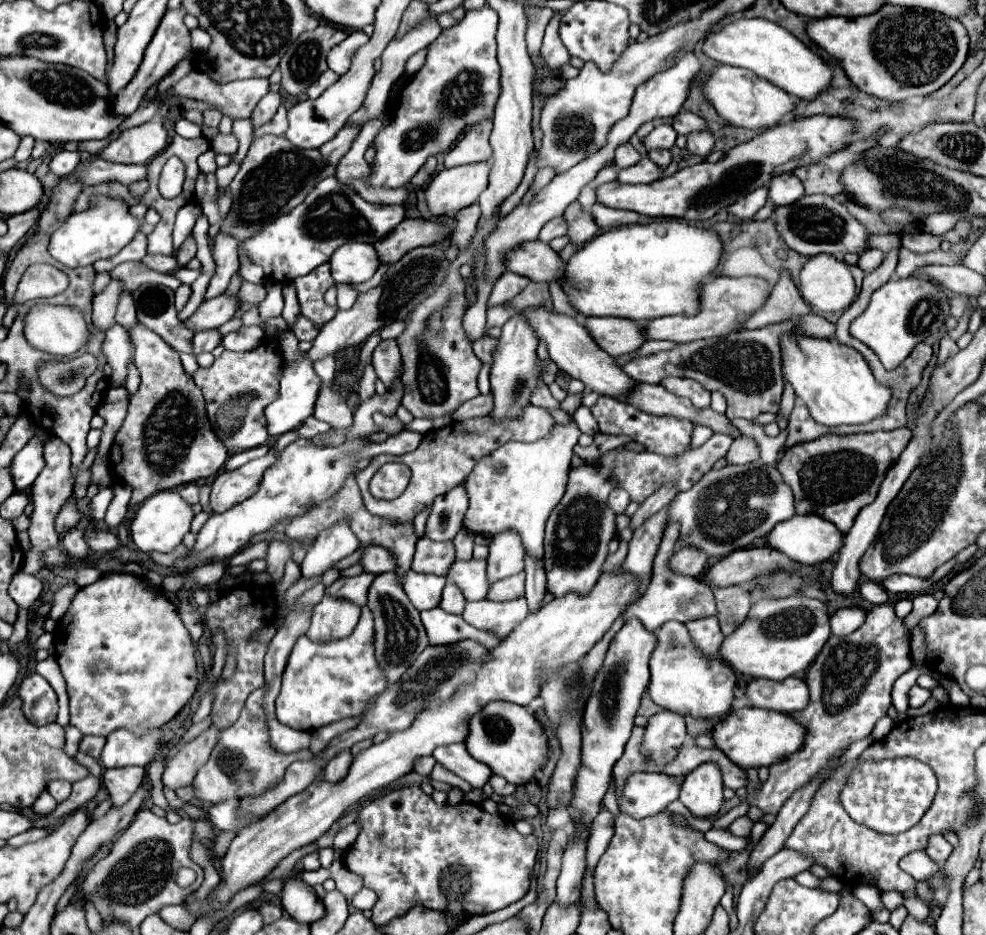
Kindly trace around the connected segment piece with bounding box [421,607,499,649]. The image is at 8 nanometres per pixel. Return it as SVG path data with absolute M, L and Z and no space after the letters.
M441 607L421 611L421 621L425 625L429 645L453 645L465 639L473 639L479 641L483 647L491 649L499 643L499 639L493 633L475 629L469 623L465 623L461 615L445 613Z

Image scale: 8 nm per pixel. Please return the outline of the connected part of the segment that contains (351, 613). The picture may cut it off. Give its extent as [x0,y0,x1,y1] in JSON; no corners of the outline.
[305,595,361,643]

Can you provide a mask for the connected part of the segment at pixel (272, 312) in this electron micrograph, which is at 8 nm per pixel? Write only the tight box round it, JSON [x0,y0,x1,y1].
[259,281,283,321]

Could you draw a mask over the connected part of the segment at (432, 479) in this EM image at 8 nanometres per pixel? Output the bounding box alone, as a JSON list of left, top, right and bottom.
[357,405,555,523]

